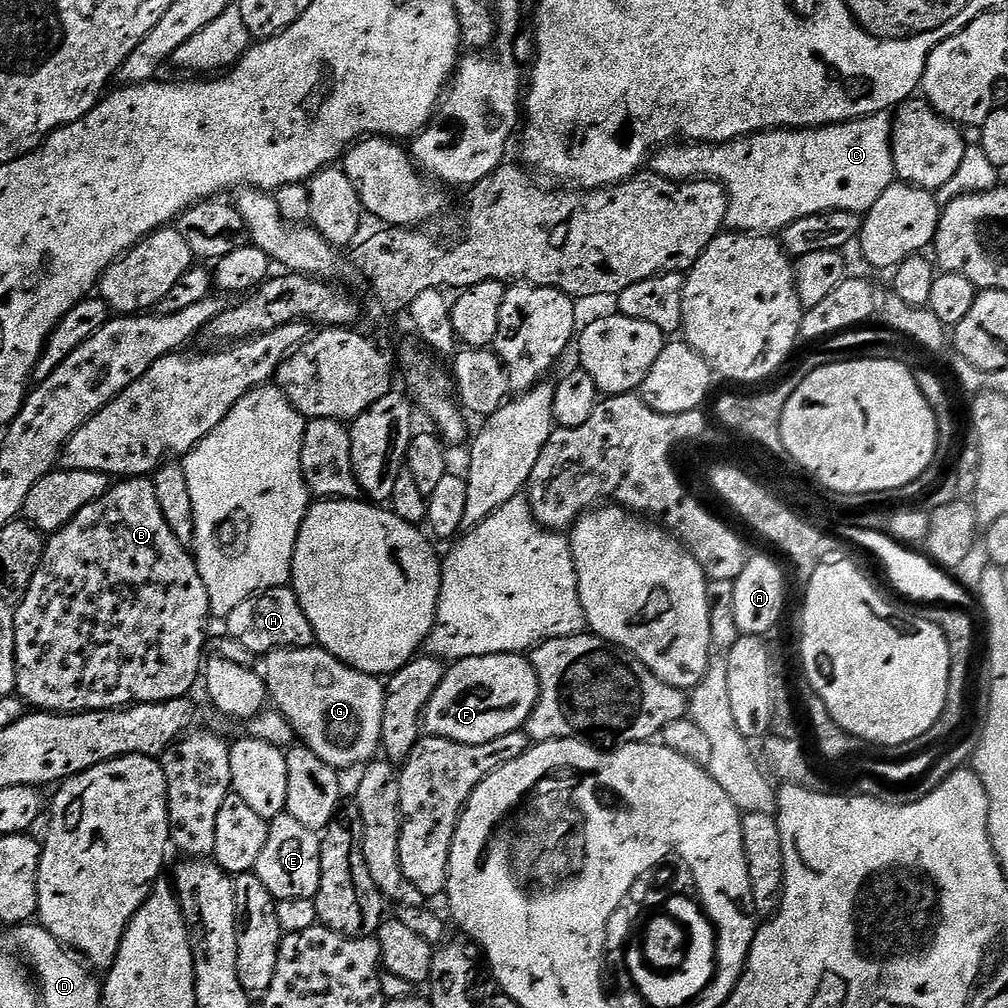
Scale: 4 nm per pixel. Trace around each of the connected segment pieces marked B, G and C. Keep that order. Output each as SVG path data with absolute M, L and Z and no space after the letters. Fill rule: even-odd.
M124 478L113 483L102 498L90 502L90 506L82 506L78 514L61 532L51 533L47 537L41 562L37 567L33 580L26 590L25 596L14 608L16 614L16 692L25 705L41 712L67 714L70 712L103 712L106 708L122 708L134 704L153 704L167 700L183 700L189 695L192 687L197 687L202 676L204 656L204 631L208 628L208 620L212 616L210 610L210 594L206 594L206 582L202 582L202 574L198 574L196 557L178 538L174 538L174 530L166 526L166 518L162 518L162 510L158 507L158 494L154 494L154 486L148 478Z
M319 646L280 648L278 651L269 652L267 656L263 657L262 664L264 664L264 668L262 667L264 685L268 687L268 694L275 711L281 712L286 718L286 722L290 722L290 726L297 734L299 743L303 747L314 750L314 754L318 754L318 758L322 758L322 762L326 762L331 768L337 770L356 767L359 769L361 766L367 765L381 751L380 735L382 734L382 710L384 709L384 684L377 677L354 670L349 664L343 664L341 660L334 658L326 649Z
M879 112L873 116L863 116L857 120L847 120L844 124L828 124L825 128L777 128L770 132L753 132L750 136L743 136L741 140L731 140L725 144L698 144L695 142L672 142L661 147L651 157L651 171L657 172L662 178L677 182L688 182L693 178L711 178L720 181L728 192L727 227L733 232L751 232L753 234L776 234L781 228L790 226L790 222L798 222L798 218L806 218L810 214L823 212L868 212L882 194L897 179L892 157L892 116L886 112Z

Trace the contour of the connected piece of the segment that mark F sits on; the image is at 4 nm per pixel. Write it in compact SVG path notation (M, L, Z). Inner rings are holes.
M507 652L458 660L445 671L438 690L434 690L422 717L422 728L429 736L441 736L463 744L494 742L494 738L502 738L502 734L521 731L539 697L538 674L527 655Z

